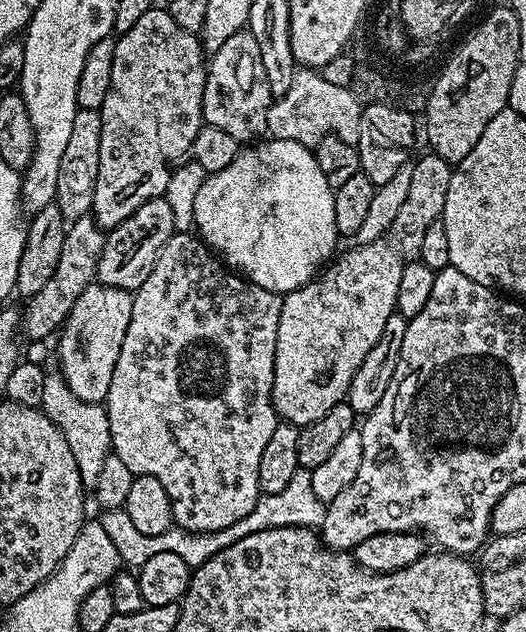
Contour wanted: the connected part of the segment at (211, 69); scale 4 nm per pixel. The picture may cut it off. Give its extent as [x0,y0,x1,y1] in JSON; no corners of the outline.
[203,30,271,142]

